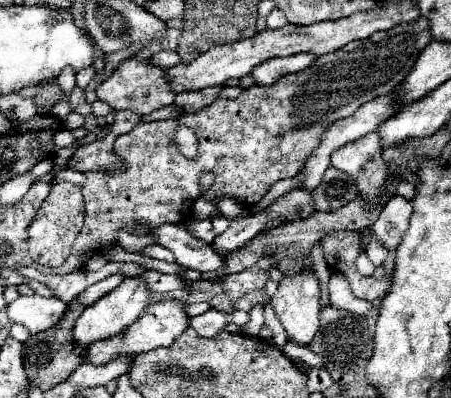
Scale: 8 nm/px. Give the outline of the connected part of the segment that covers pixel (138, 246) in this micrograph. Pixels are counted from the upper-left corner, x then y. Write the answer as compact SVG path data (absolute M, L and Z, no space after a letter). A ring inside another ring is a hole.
M122 233L118 237L118 245L122 245L122 249L128 251L128 253L144 253L144 249L154 245L154 243L156 243L156 239L150 239L150 235L148 237L138 237L138 235Z

